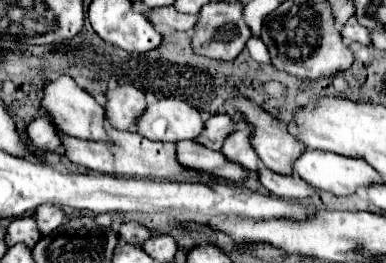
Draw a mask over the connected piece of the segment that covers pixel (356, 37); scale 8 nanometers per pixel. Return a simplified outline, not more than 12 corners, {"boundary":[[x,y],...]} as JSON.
{"boundary":[[356,17],[344,25],[342,37],[370,45],[370,31]]}

